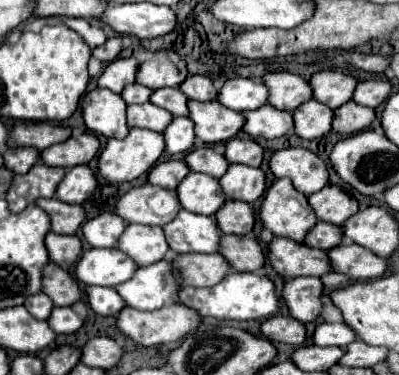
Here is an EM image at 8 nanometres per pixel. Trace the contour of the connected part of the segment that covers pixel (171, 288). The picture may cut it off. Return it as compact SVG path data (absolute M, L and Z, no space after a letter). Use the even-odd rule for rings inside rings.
M163 258L151 266L143 266L135 276L115 288L127 306L137 310L159 310L175 302L179 282L173 276L173 262Z

